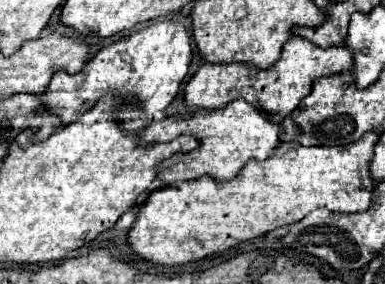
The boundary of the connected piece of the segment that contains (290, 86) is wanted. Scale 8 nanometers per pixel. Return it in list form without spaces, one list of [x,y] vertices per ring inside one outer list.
[[[289,37],[287,43],[283,45],[283,53],[279,61],[267,69],[251,69],[245,63],[229,63],[229,65],[207,65],[203,63],[199,71],[189,79],[185,85],[185,103],[189,109],[207,109],[207,111],[217,111],[225,109],[235,99],[245,99],[251,103],[255,109],[259,107],[263,113],[277,115],[277,117],[287,117],[303,97],[311,93],[311,85],[319,77],[335,75],[335,73],[347,73],[353,67],[353,55],[349,47],[329,47],[321,49],[313,45],[311,41],[303,37]]]

